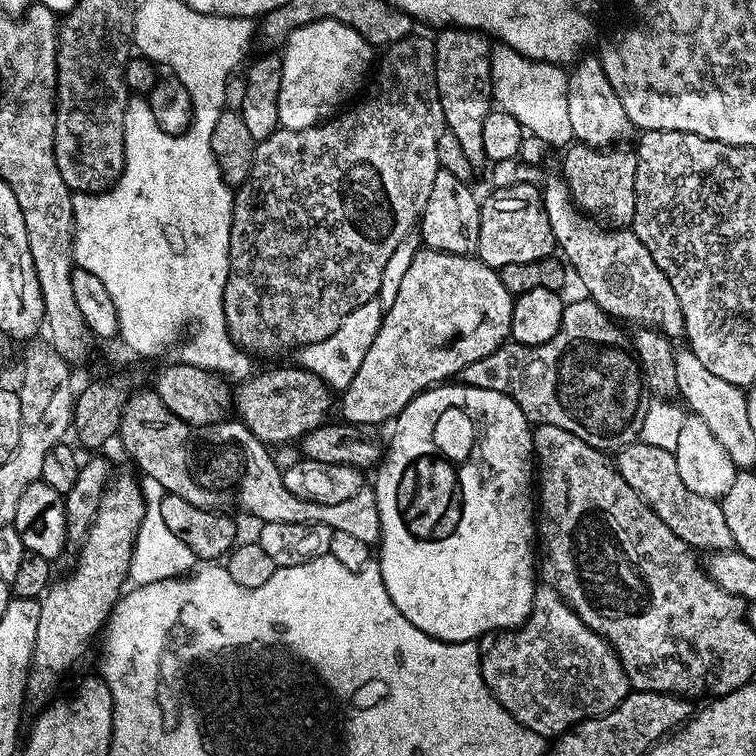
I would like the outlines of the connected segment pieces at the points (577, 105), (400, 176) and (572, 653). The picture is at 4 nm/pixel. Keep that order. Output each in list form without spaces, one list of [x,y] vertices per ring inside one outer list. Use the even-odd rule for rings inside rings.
[[[595,55],[577,59],[573,72],[567,73],[568,93],[566,94],[566,110],[570,114],[572,135],[579,143],[593,146],[612,146],[624,131],[629,131],[630,125],[626,112],[616,96],[614,86],[606,78],[604,68]]]
[[[413,34],[387,45],[383,52],[384,57],[381,58],[380,65],[378,60],[371,77],[372,89],[365,94],[361,104],[354,105],[349,112],[341,111],[306,130],[277,127],[275,132],[257,143],[254,166],[250,166],[246,182],[242,182],[235,189],[230,226],[228,277],[224,291],[224,317],[228,333],[236,347],[244,349],[253,357],[276,356],[279,352],[290,351],[291,348],[299,350],[309,344],[322,342],[330,338],[334,330],[342,326],[345,318],[354,310],[358,310],[358,306],[373,303],[376,292],[380,289],[382,270],[386,270],[386,262],[390,262],[390,254],[394,254],[394,250],[398,250],[398,242],[402,242],[402,238],[409,236],[417,227],[424,203],[430,194],[430,186],[434,186],[434,178],[437,172],[441,171],[436,147],[444,128],[444,115],[436,85],[436,53],[433,41],[423,40],[419,34]]]
[[[547,586],[537,587],[526,623],[501,631],[488,642],[480,653],[486,686],[517,722],[539,736],[556,738],[583,720],[604,716],[630,691],[620,659],[608,641],[592,632],[563,596]]]

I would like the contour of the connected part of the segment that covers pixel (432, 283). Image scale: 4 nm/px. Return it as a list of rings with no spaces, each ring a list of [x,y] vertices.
[[[421,247],[402,277],[394,306],[381,315],[380,329],[374,334],[374,342],[370,342],[370,350],[366,350],[366,358],[362,358],[362,366],[358,366],[358,374],[339,393],[338,408],[340,404],[343,423],[365,426],[391,421],[415,396],[459,377],[470,362],[478,362],[478,358],[486,358],[486,354],[498,350],[512,331],[513,303],[514,296],[503,286],[499,271],[487,268],[475,255],[455,256]]]

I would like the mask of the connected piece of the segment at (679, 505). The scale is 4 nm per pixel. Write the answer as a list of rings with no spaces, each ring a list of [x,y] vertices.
[[[654,442],[640,443],[626,444],[615,453],[614,463],[621,478],[651,506],[654,514],[658,514],[666,526],[670,526],[670,530],[674,530],[674,534],[678,534],[678,538],[686,541],[689,548],[708,548],[709,553],[731,549],[733,543],[730,526],[726,526],[726,518],[719,503],[694,494],[684,485],[678,474],[678,462],[671,451],[659,449]]]

